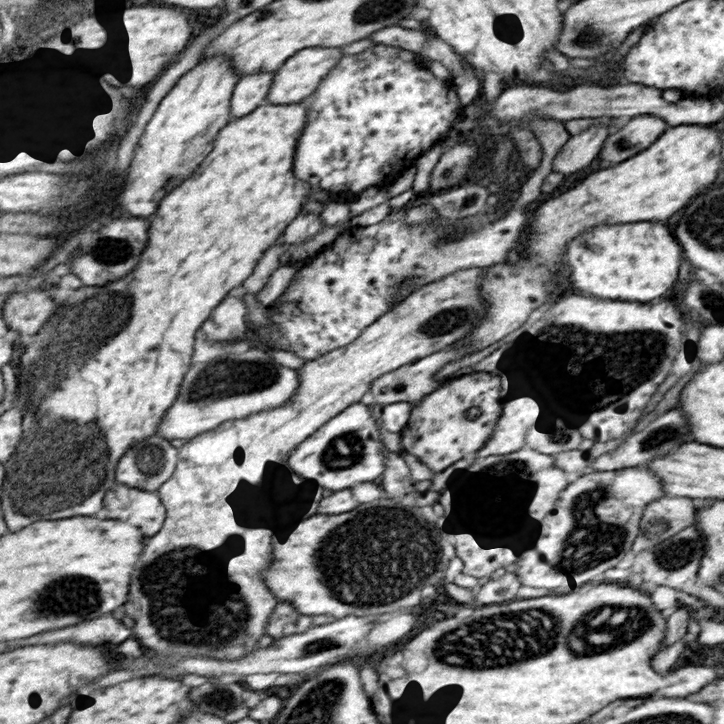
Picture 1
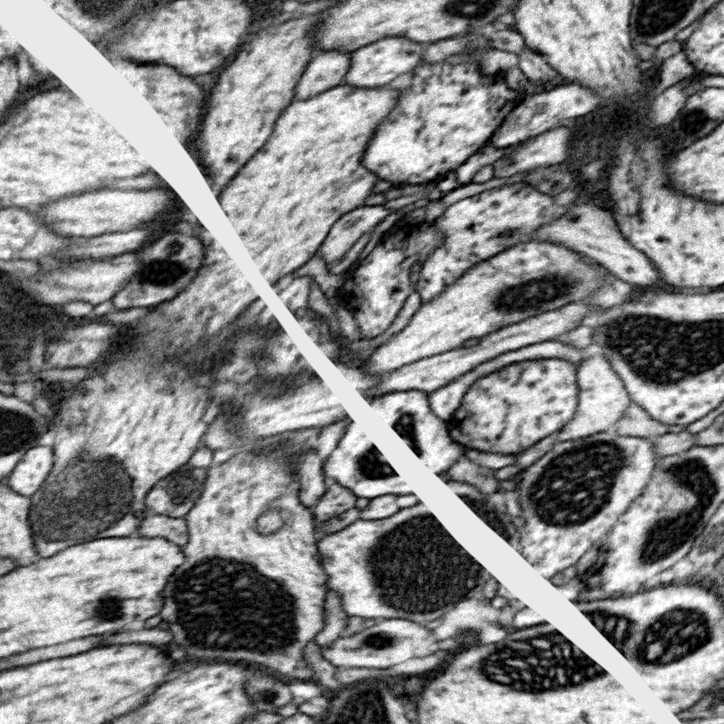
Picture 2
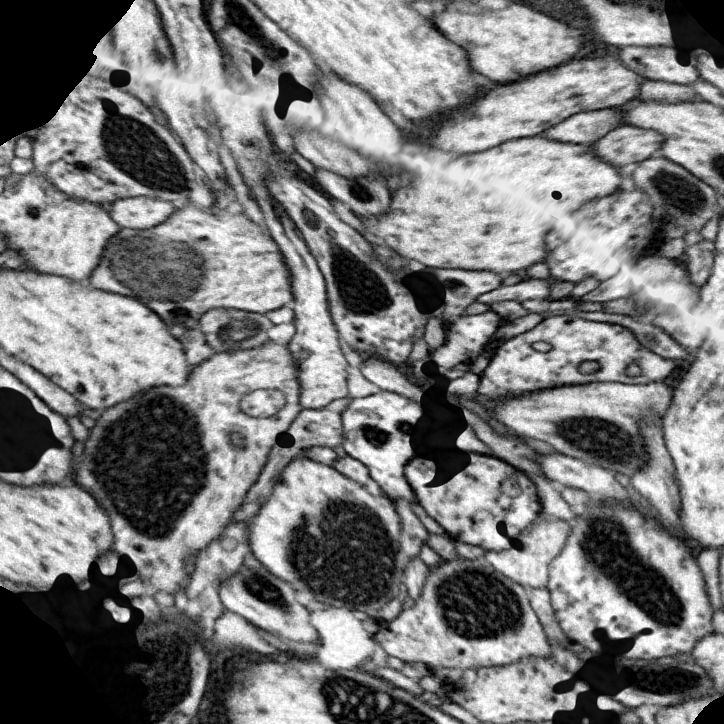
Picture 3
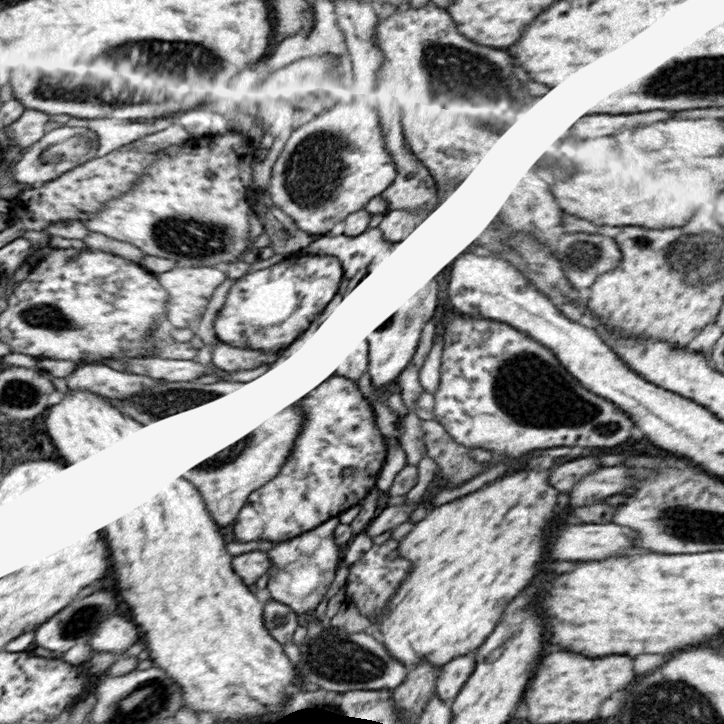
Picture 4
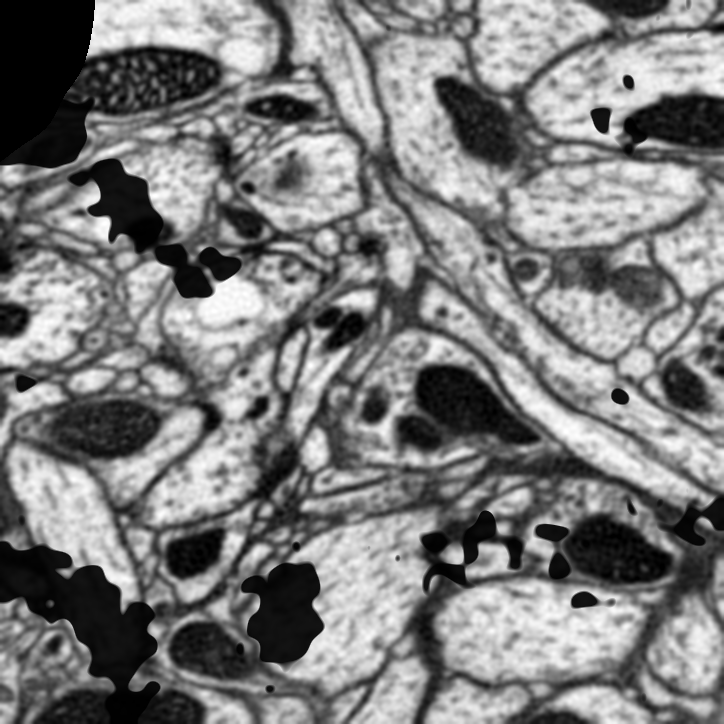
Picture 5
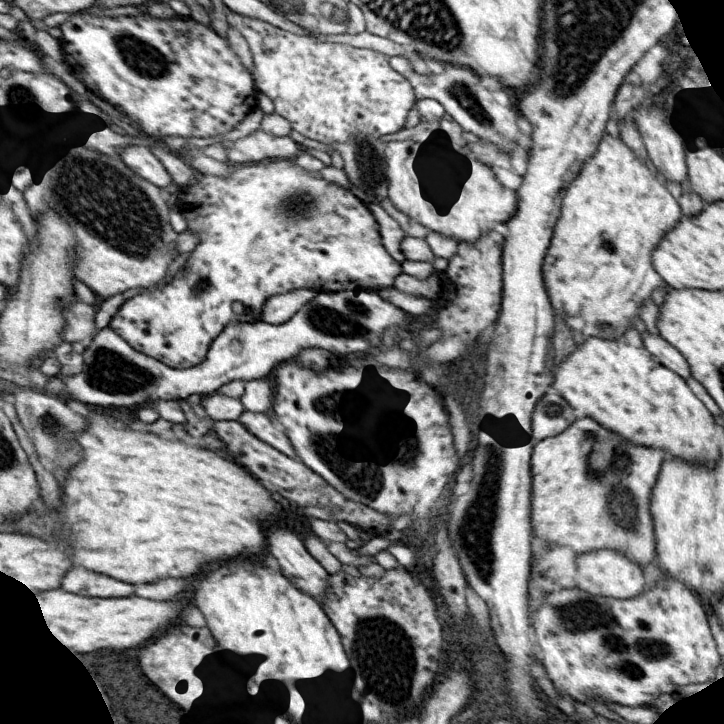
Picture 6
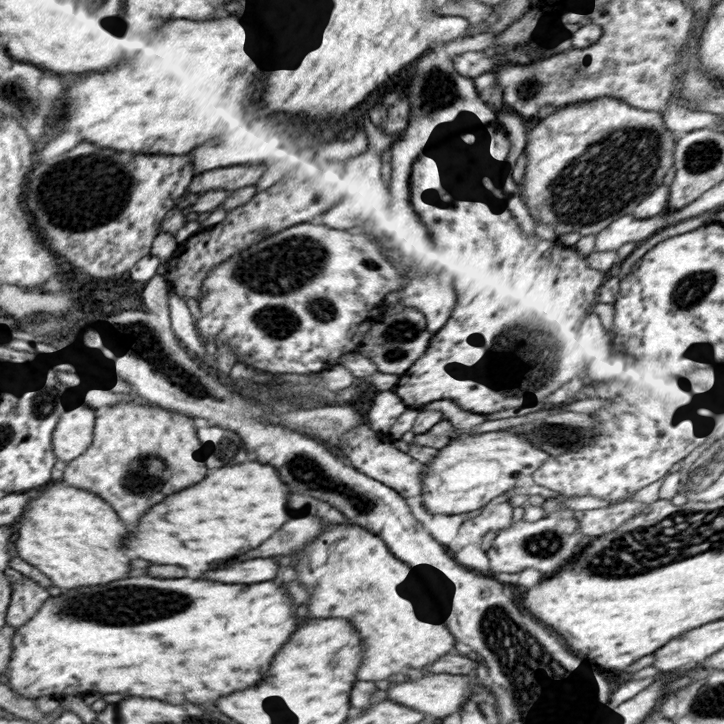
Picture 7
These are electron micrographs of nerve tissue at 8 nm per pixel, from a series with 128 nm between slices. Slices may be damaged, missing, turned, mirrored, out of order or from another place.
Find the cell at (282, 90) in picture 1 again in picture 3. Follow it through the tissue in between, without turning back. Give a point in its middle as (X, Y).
(623, 145)

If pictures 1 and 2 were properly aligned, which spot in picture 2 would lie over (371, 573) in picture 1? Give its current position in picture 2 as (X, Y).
(407, 581)

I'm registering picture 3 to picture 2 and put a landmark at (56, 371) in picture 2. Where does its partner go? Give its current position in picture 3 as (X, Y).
(223, 156)

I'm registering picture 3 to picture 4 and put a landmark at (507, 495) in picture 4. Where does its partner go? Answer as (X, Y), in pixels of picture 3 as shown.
(437, 244)

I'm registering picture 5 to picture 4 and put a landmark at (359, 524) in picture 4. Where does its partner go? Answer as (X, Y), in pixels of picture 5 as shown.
(264, 524)

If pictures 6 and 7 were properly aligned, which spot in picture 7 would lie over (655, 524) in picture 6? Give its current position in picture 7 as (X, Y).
(79, 479)

